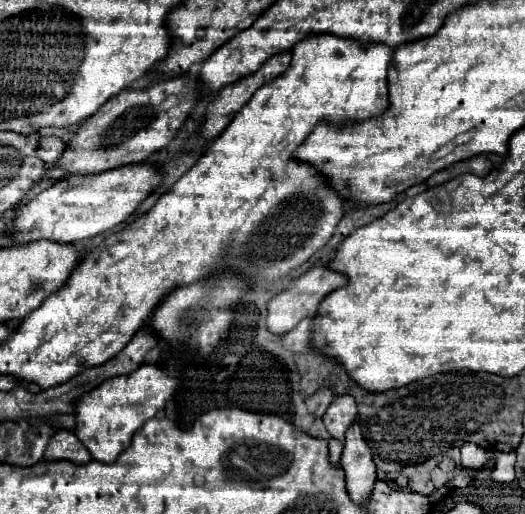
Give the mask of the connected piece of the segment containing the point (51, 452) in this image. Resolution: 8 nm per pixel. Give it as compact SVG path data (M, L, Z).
M56 430L54 436L50 438L44 460L70 460L76 464L86 464L92 460L88 448L80 444L80 440L74 436L70 430Z

